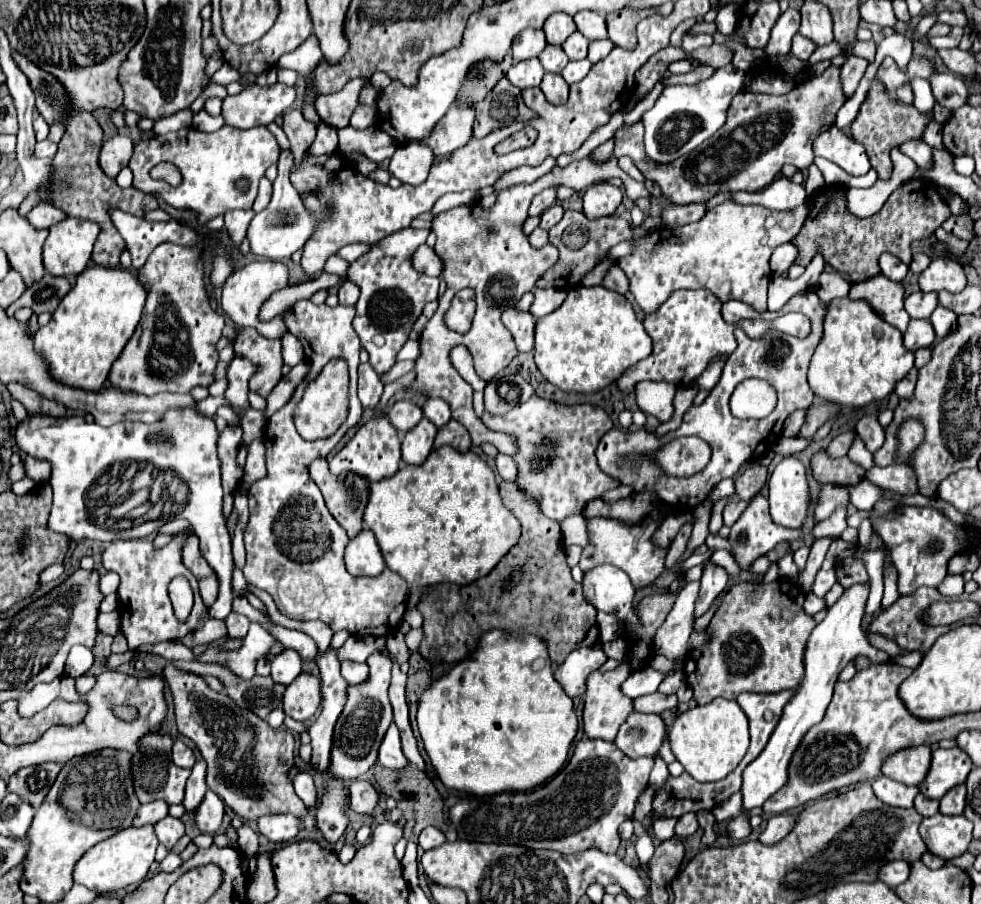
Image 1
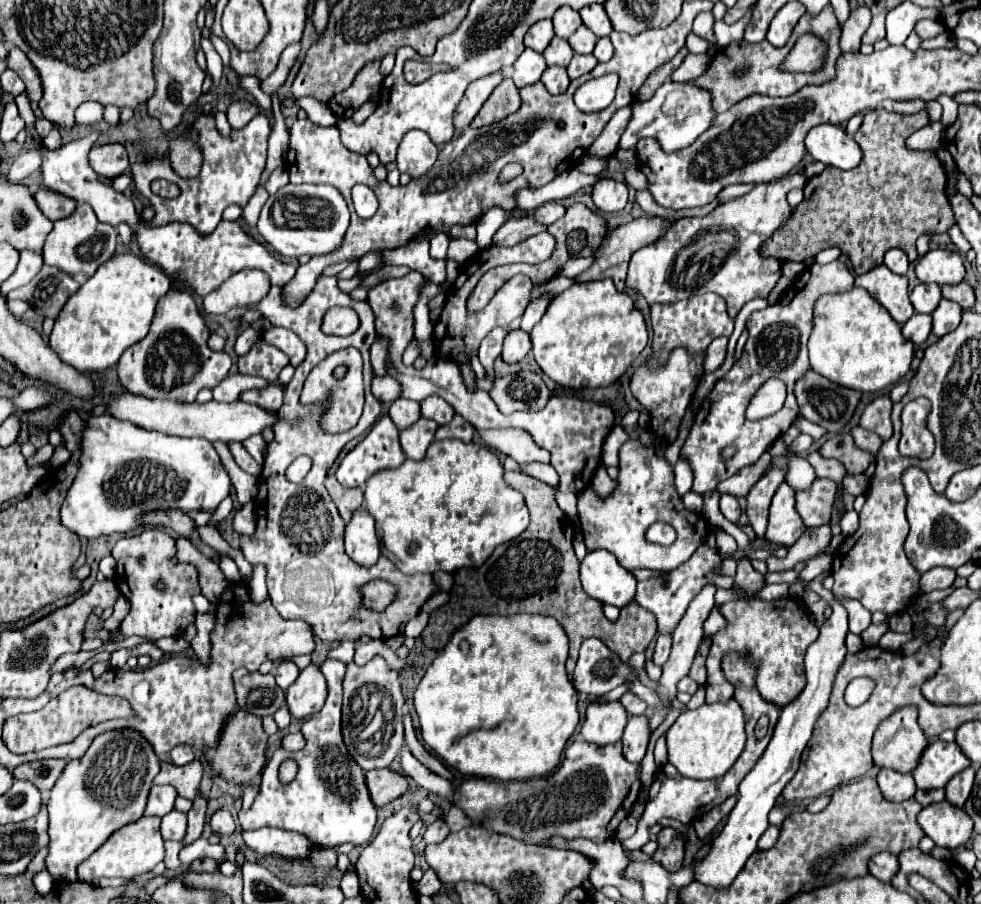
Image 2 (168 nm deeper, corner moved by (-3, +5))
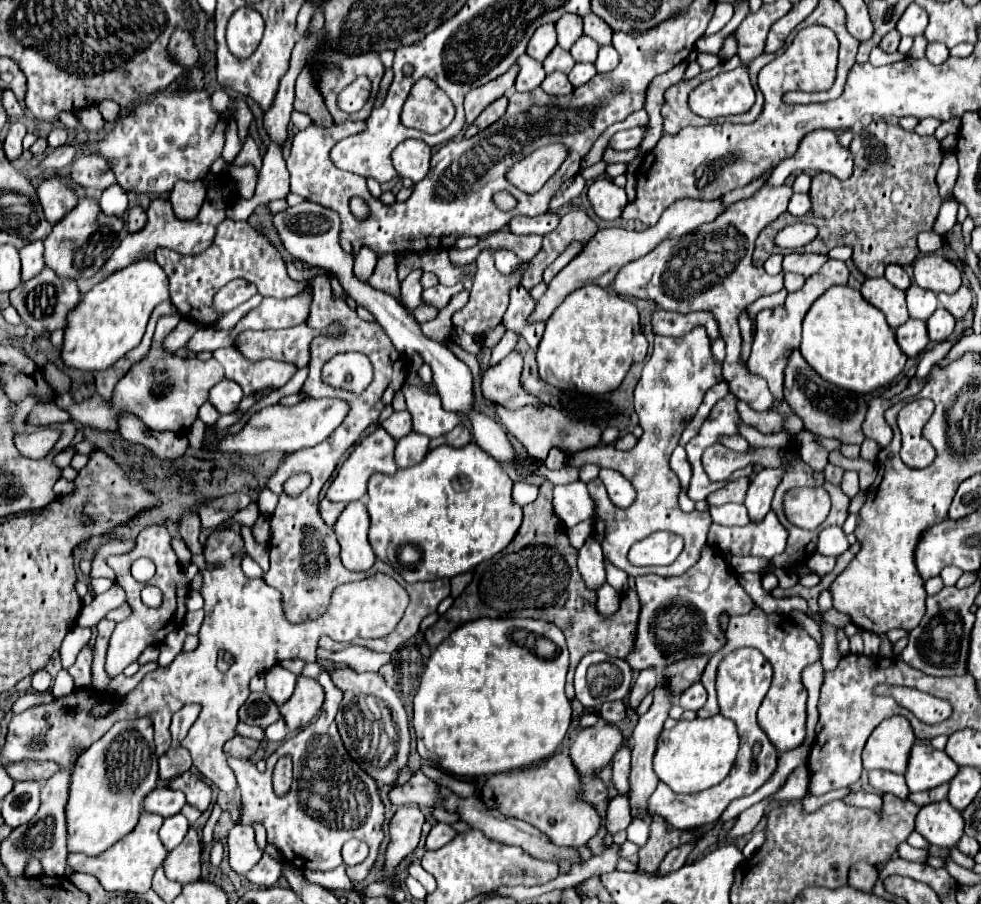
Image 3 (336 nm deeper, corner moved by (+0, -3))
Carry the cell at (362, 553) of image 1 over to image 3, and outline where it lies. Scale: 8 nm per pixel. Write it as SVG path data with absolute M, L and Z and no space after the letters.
M362 501L348 503L334 525L338 543L342 545L342 563L350 571L368 571L376 561L368 543L368 529L370 517Z

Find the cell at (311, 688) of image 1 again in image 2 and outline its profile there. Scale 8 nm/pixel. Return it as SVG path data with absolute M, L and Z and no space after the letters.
M307 665L297 681L285 691L289 711L295 719L305 719L317 713L327 697L327 683L319 667Z

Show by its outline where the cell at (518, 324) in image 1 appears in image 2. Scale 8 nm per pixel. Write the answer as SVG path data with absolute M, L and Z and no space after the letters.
M517 329L517 331L507 335L501 357L505 363L515 365L529 353L529 349L531 349L531 337L527 333L523 333L521 329Z

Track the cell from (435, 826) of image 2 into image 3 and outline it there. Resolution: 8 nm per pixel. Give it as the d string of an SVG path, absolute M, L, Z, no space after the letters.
M436 823L436 825L432 827L432 831L428 833L428 837L426 837L426 849L432 851L432 849L444 847L448 841L454 839L454 835L456 835L456 831L454 831L450 825L446 825L446 823Z

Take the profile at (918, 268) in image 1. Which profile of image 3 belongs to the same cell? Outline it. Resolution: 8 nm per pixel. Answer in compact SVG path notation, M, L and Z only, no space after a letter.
M928 231L928 233L920 233L918 235L918 249L922 255L926 253L936 253L944 243L944 237L936 235L934 231Z

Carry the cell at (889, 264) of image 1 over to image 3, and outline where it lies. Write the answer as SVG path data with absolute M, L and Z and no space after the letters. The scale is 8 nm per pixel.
M888 265L884 277L886 277L894 287L904 289L904 291L906 291L908 285L910 285L910 277L908 277L908 273L904 271L904 267L900 267L900 265Z

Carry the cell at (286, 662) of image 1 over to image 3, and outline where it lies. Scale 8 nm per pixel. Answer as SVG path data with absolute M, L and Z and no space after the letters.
M276 665L266 673L266 693L276 705L282 705L284 701L290 699L294 691L294 683L296 683L296 675L286 671L282 665Z

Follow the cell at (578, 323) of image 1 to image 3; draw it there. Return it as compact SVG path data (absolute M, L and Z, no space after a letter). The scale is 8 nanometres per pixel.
M586 285L570 293L546 321L544 337L536 351L540 377L558 387L592 395L614 391L634 363L644 361L648 341L642 335L634 303L600 287Z

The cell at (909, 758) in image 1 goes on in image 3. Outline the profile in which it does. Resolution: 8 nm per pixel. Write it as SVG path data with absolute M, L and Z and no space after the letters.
M894 715L890 719L884 719L866 741L862 753L864 769L882 769L904 775L908 767L908 755L914 743L916 737L906 717Z

